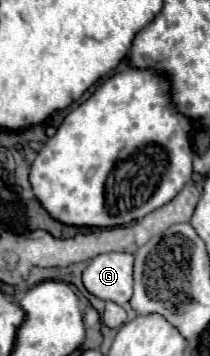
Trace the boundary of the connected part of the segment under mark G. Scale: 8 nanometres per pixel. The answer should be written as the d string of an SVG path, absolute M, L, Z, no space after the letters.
M130 253L98 255L84 269L82 283L94 297L124 305L132 295L132 263Z

